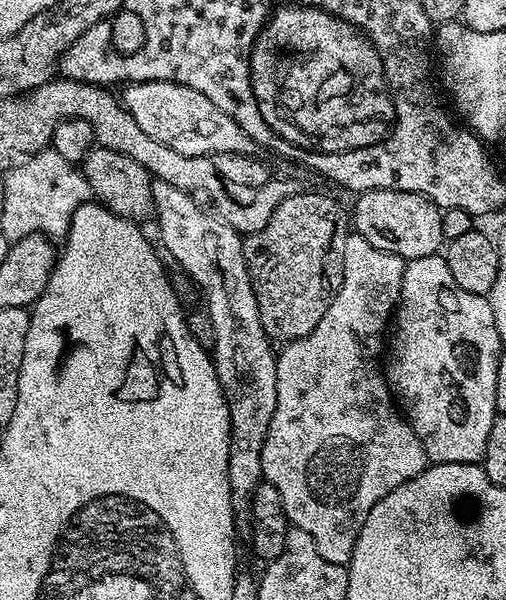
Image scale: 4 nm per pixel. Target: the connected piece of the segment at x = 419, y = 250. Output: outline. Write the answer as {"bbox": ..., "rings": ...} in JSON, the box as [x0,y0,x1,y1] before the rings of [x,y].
{"bbox":[353,189,444,261],"rings":[[[393,189],[364,191],[356,199],[359,200],[355,203],[353,227],[357,234],[369,241],[369,245],[377,245],[377,249],[400,255],[404,261],[429,257],[444,246],[441,229],[443,211],[432,199],[426,199],[417,193]]]}

